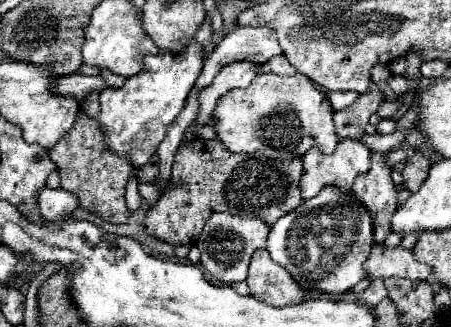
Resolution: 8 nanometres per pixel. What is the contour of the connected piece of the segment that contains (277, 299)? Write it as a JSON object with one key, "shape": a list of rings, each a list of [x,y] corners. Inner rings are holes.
{"shape":[[[261,248],[253,254],[247,284],[251,296],[269,306],[289,306],[297,302],[301,304],[301,300],[311,298],[311,292],[299,288],[289,272],[269,256],[267,248]]]}

